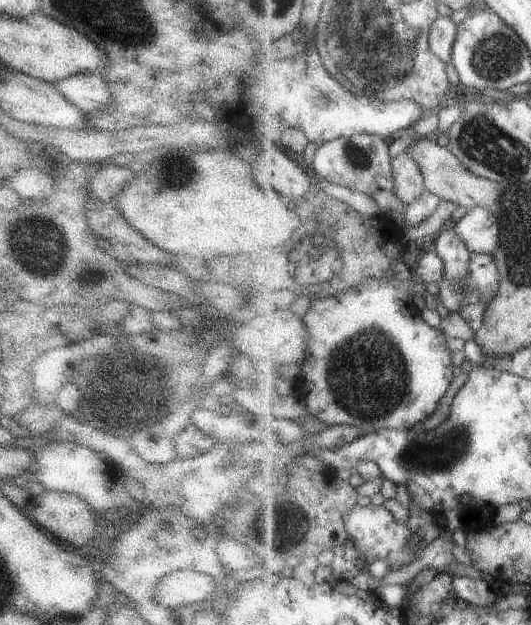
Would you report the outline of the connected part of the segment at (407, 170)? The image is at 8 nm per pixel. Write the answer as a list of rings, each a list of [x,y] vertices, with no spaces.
[[[407,151],[394,159],[393,166],[394,179],[397,181],[395,195],[408,207],[426,193],[427,185],[422,166]]]

